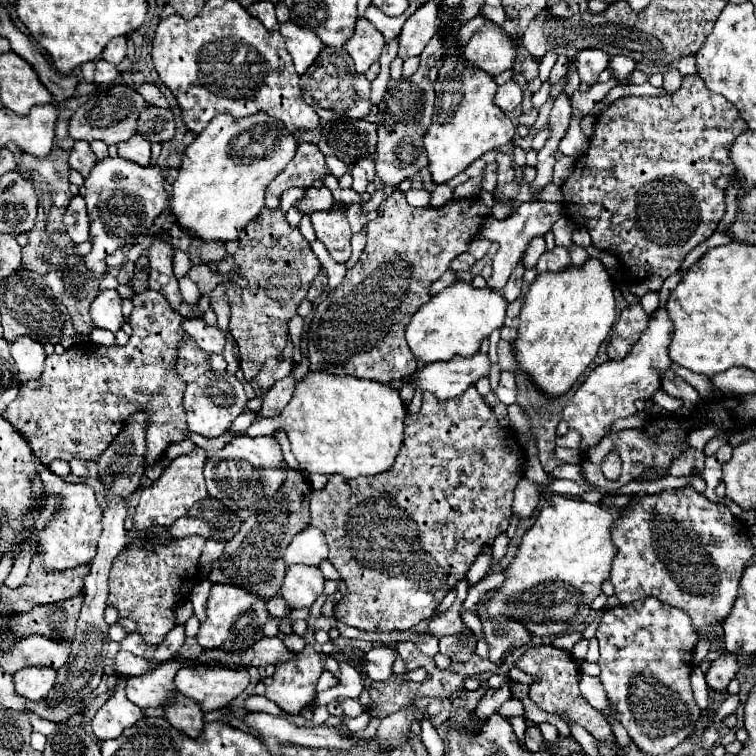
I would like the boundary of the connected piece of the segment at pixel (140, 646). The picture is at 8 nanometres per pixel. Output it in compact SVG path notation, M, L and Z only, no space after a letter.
M137 632L129 633L120 643L120 646L121 649L129 651L137 656L143 656L148 647L141 635Z

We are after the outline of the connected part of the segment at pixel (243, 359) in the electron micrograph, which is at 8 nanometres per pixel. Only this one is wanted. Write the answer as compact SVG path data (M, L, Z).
M277 209L277 213L261 211L257 221L259 231L241 231L239 239L241 249L251 247L253 251L237 251L233 257L225 257L223 263L213 265L221 275L227 275L233 267L241 267L241 275L249 281L245 289L235 283L227 285L227 297L231 303L229 333L239 345L239 365L247 379L253 379L259 373L265 359L281 355L287 343L287 323L297 313L299 303L307 297L311 281L321 271L321 263L309 249L309 243L299 229L287 225L281 209Z

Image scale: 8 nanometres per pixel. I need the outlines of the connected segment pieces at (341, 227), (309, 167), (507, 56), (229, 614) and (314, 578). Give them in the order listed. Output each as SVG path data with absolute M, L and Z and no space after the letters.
M339 205L333 211L321 211L311 213L311 223L317 235L317 241L321 241L331 259L337 263L345 263L351 257L351 227L347 223L347 217L343 215L347 211L345 205Z
M303 143L299 145L295 157L289 161L289 165L281 171L279 177L269 183L269 189L265 191L265 209L275 211L281 201L281 193L291 187L309 187L313 181L321 179L325 175L325 159L317 145Z
M485 23L473 33L461 57L465 61L465 67L473 67L495 77L507 69L513 69L517 49L499 25Z
M215 583L207 599L207 619L201 623L201 629L195 639L203 649L243 651L245 647L249 649L253 643L257 643L263 637L263 625L267 621L269 621L269 613L265 601L249 595L245 589Z
M291 565L287 569L281 593L291 609L311 607L317 601L317 597L323 593L323 583L325 579L319 567Z

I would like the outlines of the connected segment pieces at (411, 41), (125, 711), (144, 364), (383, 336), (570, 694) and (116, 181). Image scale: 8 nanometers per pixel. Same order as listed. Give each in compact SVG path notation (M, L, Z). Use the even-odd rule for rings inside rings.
M427 1L421 5L403 25L399 35L399 57L409 59L413 55L421 55L425 45L431 41L435 33L435 21L439 15L441 1Z
M126 675L119 676L115 695L97 711L97 715L91 721L93 735L99 741L119 737L123 733L123 729L135 725L135 721L143 717L143 711L137 709L137 705L133 705L127 699L125 683L128 678Z
M147 289L147 293L143 291L143 293L135 295L135 297L133 297L133 305L135 305L135 307L133 307L133 313L131 313L131 317L129 317L131 327L133 327L133 333L131 333L129 343L127 343L125 347L113 345L113 347L95 347L95 349L91 349L91 343L79 343L77 347L73 345L73 347L69 347L63 355L57 355L57 353L49 355L49 357L45 359L43 373L41 373L37 379L19 383L19 395L17 395L17 399L15 399L13 403L9 403L9 407L5 409L3 417L25 437L25 441L27 441L29 447L31 447L31 451L41 459L41 463L49 465L49 463L53 463L55 459L63 459L63 461L71 461L71 459L97 461L99 455L107 449L107 445L119 435L119 431L121 431L121 427L127 423L127 419L133 415L133 405L137 405L135 411L147 411L147 455L145 455L145 465L153 465L155 459L161 459L161 457L165 455L167 447L171 445L171 427L183 427L183 425L181 425L181 417L185 417L183 393L185 393L185 385L187 385L187 383L185 383L181 377L177 377L175 371L173 371L173 369L175 369L175 361L177 361L177 345L179 345L179 341L185 337L185 331L183 331L183 327L181 327L181 325L183 325L183 315L181 315L179 311L171 309L171 305L167 303L167 299L165 299L161 293L151 291L151 289Z
M401 191L391 193L383 201L381 215L365 225L367 245L363 255L351 267L341 285L327 293L317 305L309 333L307 333L307 355L311 371L325 371L329 375L353 375L359 379L373 379L383 385L389 381L409 377L417 371L417 361L405 345L405 325L411 321L415 311L429 301L431 285L449 269L453 257L467 253L469 243L479 233L481 223L491 217L491 207L483 205L477 197L453 199L441 207L415 209L405 201Z
M539 645L539 647L527 647L527 651L517 659L517 667L529 675L535 675L539 677L539 683L533 683L531 689L529 689L529 697L531 701L535 701L543 711L547 713L565 713L569 715L575 723L579 723L581 727L585 727L595 739L601 739L601 741L613 741L613 733L611 733L611 727L607 723L607 719L595 711L587 699L581 695L579 691L579 685L577 685L577 665L575 661L571 659L571 655L567 651L561 651L561 649L555 649L551 645Z
M105 157L97 161L89 175L85 177L85 203L91 221L91 243L93 249L85 259L85 265L91 277L101 279L107 273L107 255L113 251L135 245L137 237L147 235L155 217L167 209L167 191L165 191L165 173L161 167L141 167L121 157Z

